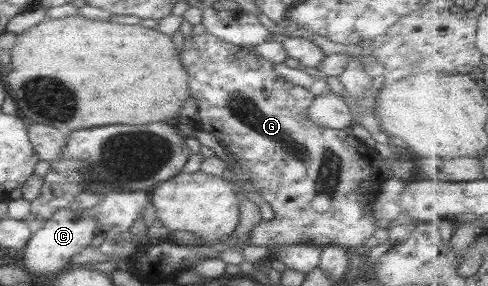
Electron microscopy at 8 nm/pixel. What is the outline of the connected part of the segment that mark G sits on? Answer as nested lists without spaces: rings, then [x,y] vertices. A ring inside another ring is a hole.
[[[205,31],[197,35],[187,32],[178,55],[189,74],[189,96],[197,101],[195,130],[213,135],[221,146],[225,146],[229,157],[239,164],[241,177],[251,184],[249,189],[273,210],[273,219],[261,220],[250,233],[250,245],[271,250],[293,244],[347,248],[371,243],[371,234],[378,228],[371,205],[379,192],[373,190],[379,190],[379,184],[370,184],[369,181],[376,176],[377,169],[385,173],[383,180],[394,177],[405,183],[413,181],[415,166],[409,155],[403,159],[377,162],[373,150],[354,138],[348,127],[323,131],[311,123],[307,119],[307,108],[314,96],[306,88],[279,76],[274,71],[274,64],[256,55],[253,48],[223,42]],[[361,194],[367,195],[369,201],[364,207],[357,203]]]

